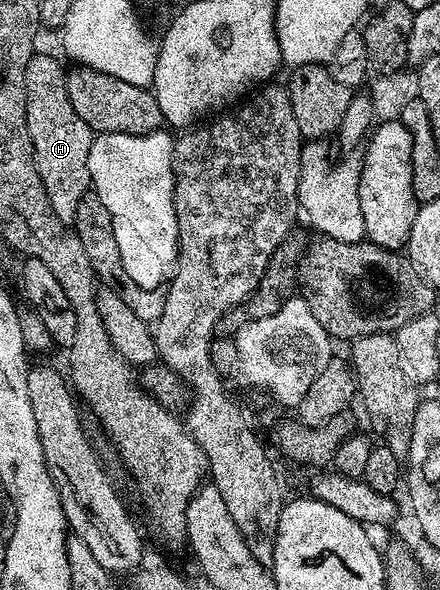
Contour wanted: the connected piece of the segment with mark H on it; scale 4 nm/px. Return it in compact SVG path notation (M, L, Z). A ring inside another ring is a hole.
M38 51L27 62L25 71L25 93L27 94L27 130L33 143L33 157L39 170L39 178L43 182L43 190L47 190L47 202L51 202L51 210L55 210L55 218L59 222L72 225L75 210L79 210L79 198L90 191L89 155L95 139L92 128L75 114L75 106L71 106L71 98L67 94L65 78L67 72L53 56Z

